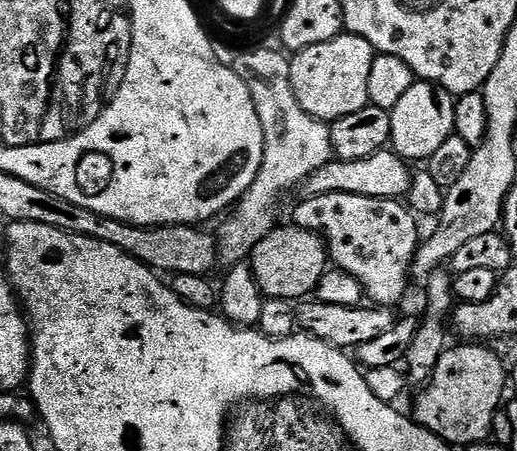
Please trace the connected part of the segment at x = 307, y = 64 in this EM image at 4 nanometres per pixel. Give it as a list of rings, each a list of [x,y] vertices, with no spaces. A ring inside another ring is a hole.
[[[344,33],[333,41],[321,41],[321,45],[309,45],[309,49],[294,52],[291,59],[291,84],[301,109],[315,119],[334,121],[357,113],[357,109],[369,106],[369,69],[377,52],[365,37]]]

